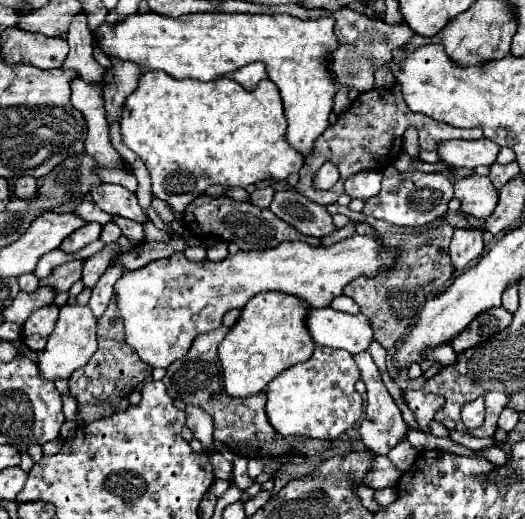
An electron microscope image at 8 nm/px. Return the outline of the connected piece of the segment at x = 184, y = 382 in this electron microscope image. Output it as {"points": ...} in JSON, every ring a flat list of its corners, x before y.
{"points":[[228,327,214,329,210,333,202,333,194,339,190,351,174,361,168,367,164,377,164,385,168,395,174,399,182,399,186,405,196,405,214,417,214,439,224,443,232,453,242,455,246,459,262,459,262,457,280,457,280,455,316,455,330,447,332,441,326,439,310,439,310,437,282,437,270,421,266,421,266,393,258,393,252,397,230,397,222,389,222,365,218,365,218,345,228,335]]}

